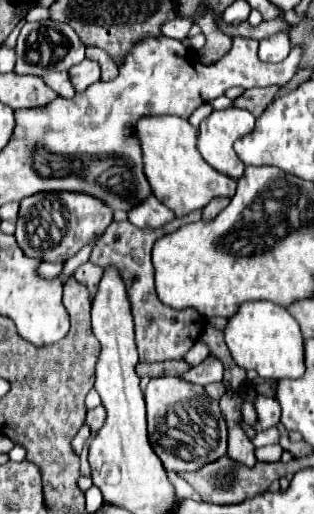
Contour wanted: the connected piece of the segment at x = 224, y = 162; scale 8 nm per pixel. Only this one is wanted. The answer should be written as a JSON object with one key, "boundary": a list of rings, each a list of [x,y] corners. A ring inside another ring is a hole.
{"boundary":[[[231,107],[231,109],[223,109],[223,111],[213,111],[201,125],[199,125],[199,141],[197,141],[197,149],[203,155],[203,159],[215,167],[219,173],[229,175],[231,179],[239,179],[245,171],[245,165],[239,157],[235,157],[233,151],[233,143],[237,139],[241,139],[243,135],[249,135],[255,129],[255,117],[249,111]]]}

